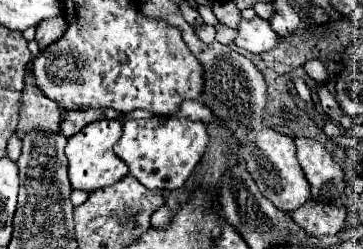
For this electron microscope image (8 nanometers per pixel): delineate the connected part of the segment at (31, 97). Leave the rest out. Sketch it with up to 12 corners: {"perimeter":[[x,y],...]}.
{"perimeter":[[26,67],[20,139],[32,127],[60,131],[60,107],[36,85]]}

